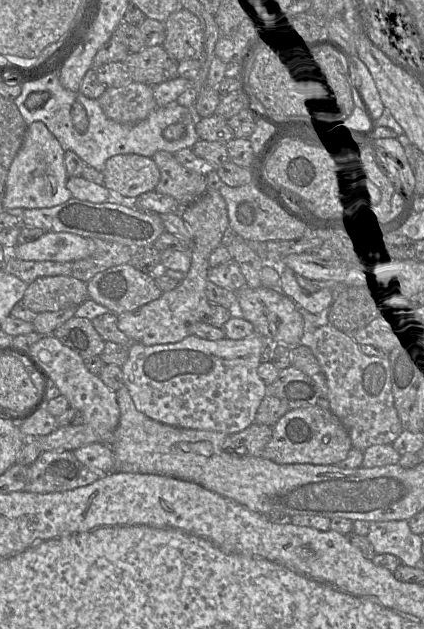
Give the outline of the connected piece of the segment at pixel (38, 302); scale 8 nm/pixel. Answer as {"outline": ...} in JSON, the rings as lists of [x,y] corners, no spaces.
{"outline":[[[71,276],[40,277],[28,284],[24,305],[35,312],[53,312],[70,306],[79,306],[89,299],[87,284]]]}

